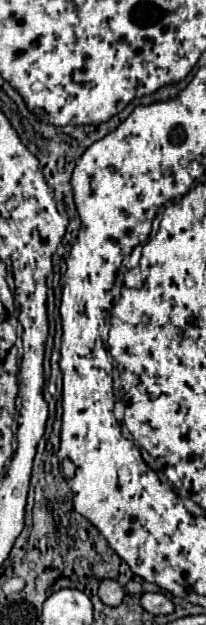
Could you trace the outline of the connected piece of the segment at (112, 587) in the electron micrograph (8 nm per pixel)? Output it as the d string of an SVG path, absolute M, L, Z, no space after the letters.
M104 579L98 587L98 597L102 599L102 603L110 605L110 607L116 607L122 603L122 597L124 597L124 589L118 581L114 579Z

